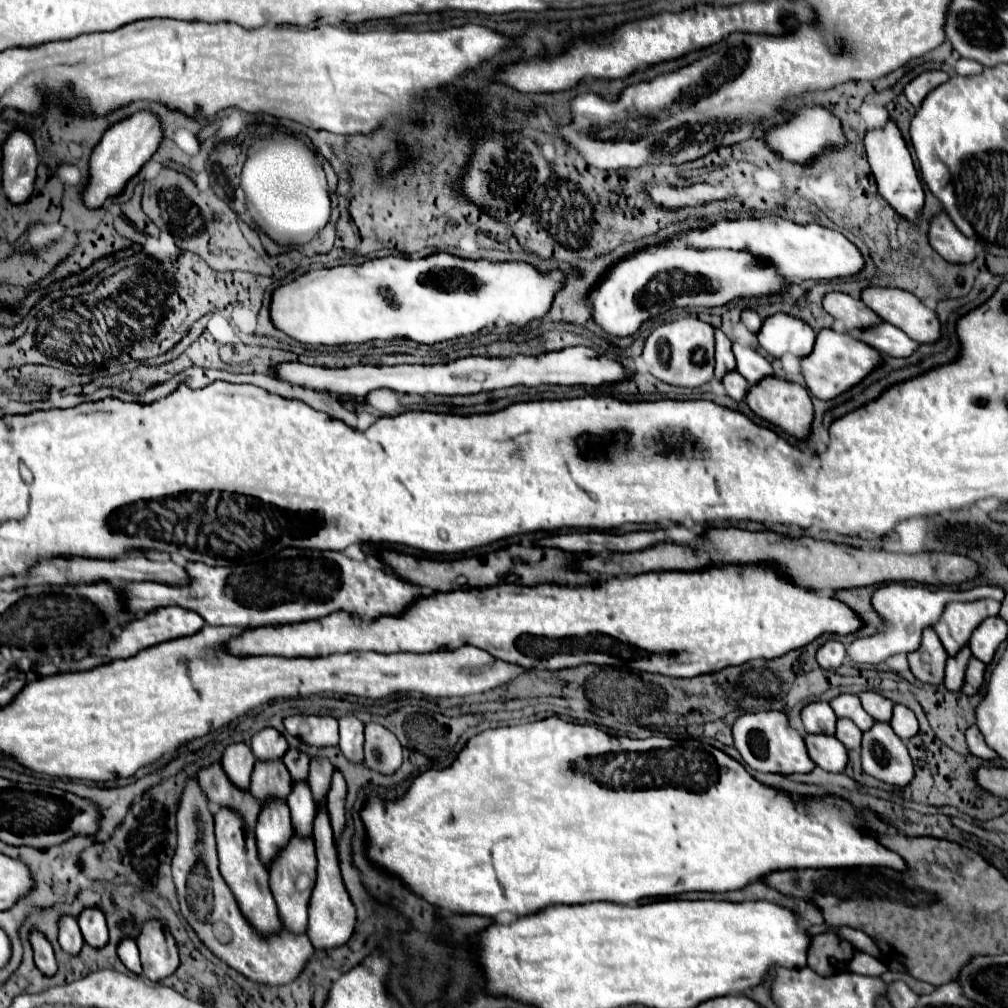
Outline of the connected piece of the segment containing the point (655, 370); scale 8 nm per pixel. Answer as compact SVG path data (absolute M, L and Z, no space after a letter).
M692 317L660 325L646 339L642 359L648 371L668 385L700 387L714 377L714 329Z

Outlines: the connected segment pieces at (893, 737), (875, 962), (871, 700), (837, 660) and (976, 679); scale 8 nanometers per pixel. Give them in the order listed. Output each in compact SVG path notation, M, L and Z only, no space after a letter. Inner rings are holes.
M874 723L864 731L862 769L890 785L908 785L912 781L912 759L890 723Z
M856 951L852 961L850 961L850 971L860 973L860 975L882 975L888 971L888 967L880 959L876 959L868 953Z
M864 691L860 693L860 701L862 707L876 719L876 721L890 721L894 703L890 699L886 699L884 695L876 693L876 691Z
M828 641L818 649L816 659L822 669L838 669L846 661L846 649L840 641Z
M972 657L970 663L968 663L968 669L966 669L966 679L964 679L962 693L976 695L978 689L982 687L982 683L984 683L984 671L986 671L986 665Z

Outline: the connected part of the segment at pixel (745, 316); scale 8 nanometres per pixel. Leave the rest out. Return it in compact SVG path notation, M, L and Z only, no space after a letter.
M744 309L744 311L742 311L742 321L744 321L744 325L746 325L752 333L756 333L756 331L760 329L760 325L762 325L762 317L760 317L756 311L752 311L752 309Z

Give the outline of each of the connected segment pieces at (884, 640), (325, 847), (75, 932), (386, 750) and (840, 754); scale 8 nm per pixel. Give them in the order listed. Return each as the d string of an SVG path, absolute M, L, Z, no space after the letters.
M896 583L882 585L880 589L876 589L876 593L872 597L872 607L886 623L892 623L892 631L876 633L874 637L856 639L848 647L848 657L854 663L882 663L888 657L896 655L896 651L900 651L900 653L916 651L922 641L922 631L926 627L934 627L940 621L942 611L948 603L952 603L952 601L978 601L978 599L1002 601L1004 591L1000 587L990 587L990 585L980 585L980 587L974 587L968 591L952 591L952 589L932 591L932 589L920 587L920 585L896 585Z
M326 807L318 809L318 817L314 821L314 843L318 853L318 879L308 903L308 937L316 949L332 949L332 947L346 945L350 941L356 923L356 907L340 875L336 845L332 839L332 827L330 827Z
M62 917L60 919L60 937L58 937L58 941L60 941L60 947L64 949L64 953L68 953L72 957L80 953L80 949L84 945L84 937L80 933L80 927L78 927L76 919L72 919L72 917Z
M368 723L364 743L366 765L382 775L394 775L402 765L402 745L386 727Z
M806 735L806 747L810 753L810 759L832 773L842 773L848 765L848 749L842 747L836 737L828 735Z

